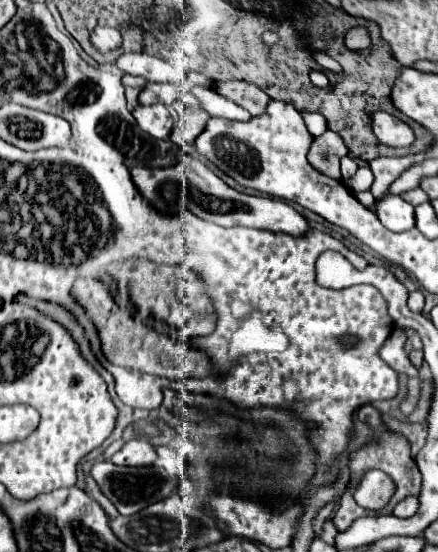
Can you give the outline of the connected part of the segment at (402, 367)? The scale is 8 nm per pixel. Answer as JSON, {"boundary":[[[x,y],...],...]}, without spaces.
{"boundary":[[[396,327],[384,341],[380,349],[380,357],[398,373],[408,373],[408,377],[416,377],[418,369],[408,361],[404,345],[406,345],[406,331]]]}

